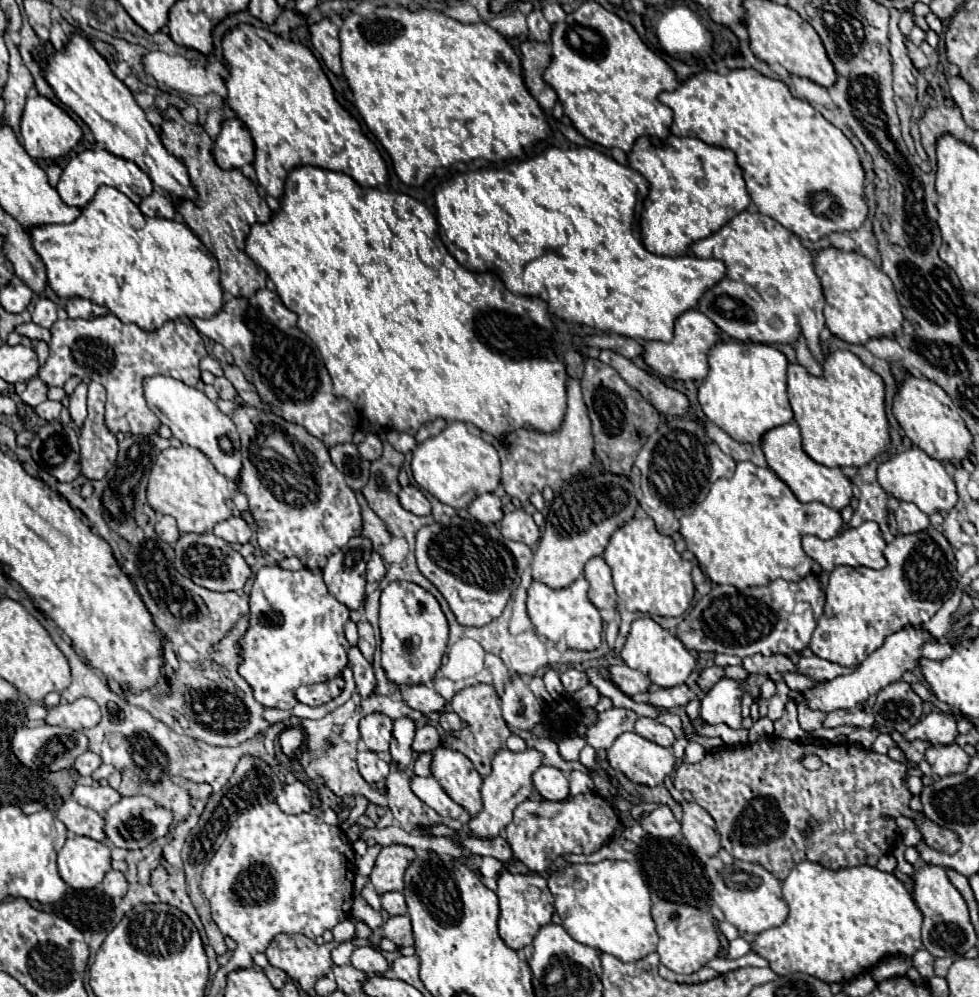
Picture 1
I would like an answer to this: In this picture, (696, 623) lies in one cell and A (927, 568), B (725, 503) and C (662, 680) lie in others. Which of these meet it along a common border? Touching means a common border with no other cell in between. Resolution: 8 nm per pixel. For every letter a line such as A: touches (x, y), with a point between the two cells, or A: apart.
A: touches (817, 618)
B: touches (764, 585)
C: touches (683, 644)

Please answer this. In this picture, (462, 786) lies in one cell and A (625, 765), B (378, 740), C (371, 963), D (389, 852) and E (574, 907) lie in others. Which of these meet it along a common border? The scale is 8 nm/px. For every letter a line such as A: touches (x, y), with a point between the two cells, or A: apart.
A: apart
B: apart
C: apart
D: apart
E: apart

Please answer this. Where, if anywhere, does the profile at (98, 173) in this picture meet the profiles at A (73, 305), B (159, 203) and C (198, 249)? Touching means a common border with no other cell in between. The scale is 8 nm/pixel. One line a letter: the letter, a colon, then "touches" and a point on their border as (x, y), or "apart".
A: apart
B: touches (145, 196)
C: touches (114, 188)

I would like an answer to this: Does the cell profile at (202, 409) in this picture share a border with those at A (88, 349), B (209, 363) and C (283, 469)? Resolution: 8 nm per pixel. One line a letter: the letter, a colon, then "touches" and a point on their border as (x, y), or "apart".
A: touches (166, 376)
B: apart
C: touches (240, 446)

